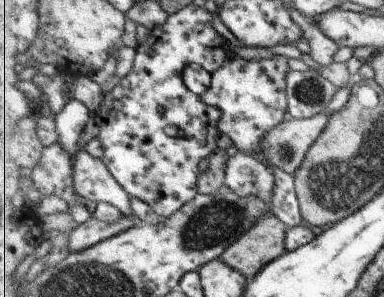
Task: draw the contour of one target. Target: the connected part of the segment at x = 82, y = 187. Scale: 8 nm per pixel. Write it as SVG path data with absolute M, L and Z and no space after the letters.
M92 117L79 141L79 150L73 157L77 195L90 199L90 201L96 201L96 203L111 203L123 214L131 216L133 213L129 193L118 183L108 166L100 158L94 158L86 151L86 143L98 137L99 125Z

